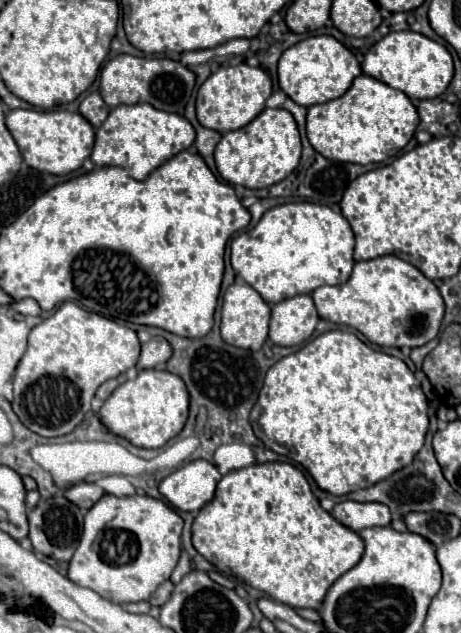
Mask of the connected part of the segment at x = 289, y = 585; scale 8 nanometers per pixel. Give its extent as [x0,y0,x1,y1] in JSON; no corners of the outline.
[192,462,364,610]

